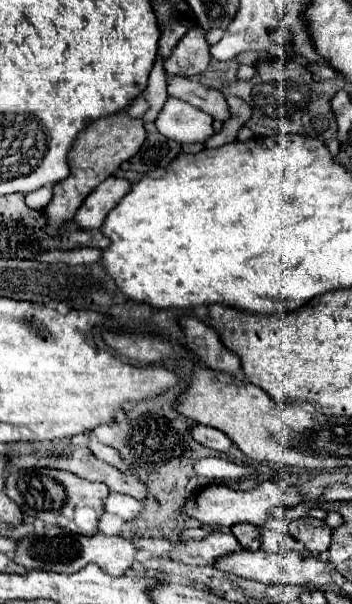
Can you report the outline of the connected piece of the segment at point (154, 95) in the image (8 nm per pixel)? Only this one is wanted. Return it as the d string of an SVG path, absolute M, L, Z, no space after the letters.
M157 57L153 69L151 69L151 75L149 75L149 85L145 89L145 97L149 99L151 107L149 111L143 115L143 121L155 121L157 119L157 113L161 111L163 103L167 101L167 73L165 73L165 67L163 67L163 59Z

